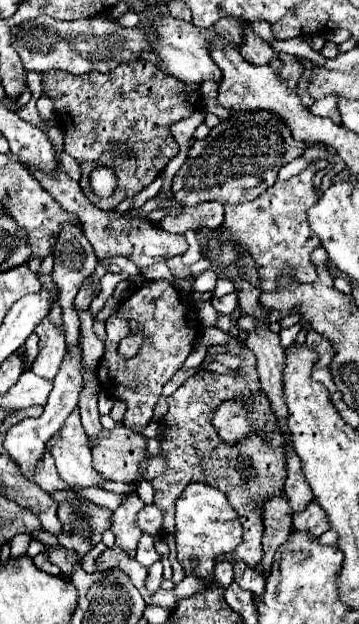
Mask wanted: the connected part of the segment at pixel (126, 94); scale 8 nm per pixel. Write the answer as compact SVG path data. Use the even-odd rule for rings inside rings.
M148 61L122 63L110 73L44 73L44 93L54 101L56 121L64 131L64 151L80 163L80 187L92 205L112 211L120 201L140 193L164 171L168 161L178 155L178 143L170 135L170 125L196 109L196 103L190 99L190 93L196 89L198 85L186 85L176 77L165 75ZM112 143L132 147L134 159L116 159L112 155ZM98 165L108 165L118 175L118 187L108 199L96 197L90 189L90 171Z

